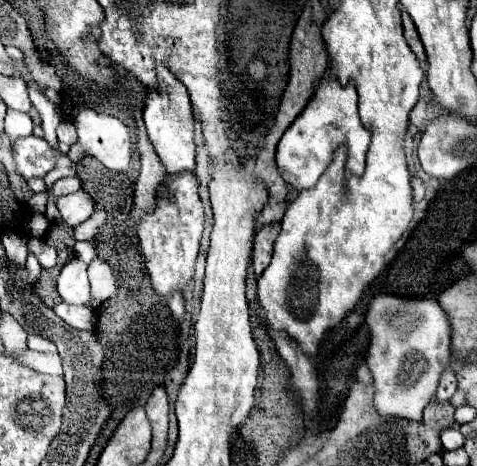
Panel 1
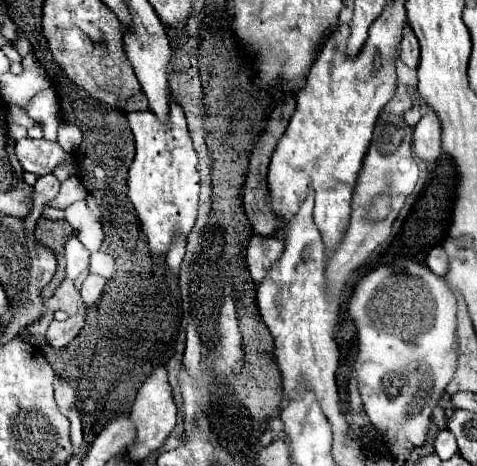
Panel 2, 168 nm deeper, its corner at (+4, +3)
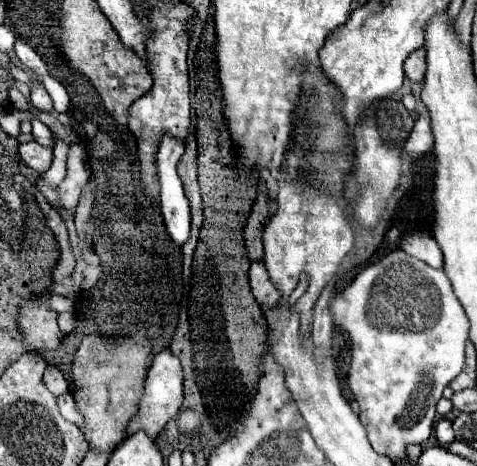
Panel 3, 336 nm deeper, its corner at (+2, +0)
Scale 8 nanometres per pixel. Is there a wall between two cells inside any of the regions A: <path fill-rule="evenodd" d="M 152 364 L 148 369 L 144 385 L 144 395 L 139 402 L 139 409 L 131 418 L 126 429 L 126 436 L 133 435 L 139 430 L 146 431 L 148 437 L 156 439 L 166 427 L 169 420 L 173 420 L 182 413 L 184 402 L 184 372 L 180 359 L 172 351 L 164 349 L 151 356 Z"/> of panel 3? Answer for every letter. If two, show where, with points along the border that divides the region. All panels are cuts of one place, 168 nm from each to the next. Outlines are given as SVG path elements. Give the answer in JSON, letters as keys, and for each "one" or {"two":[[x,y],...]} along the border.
{"A":"one"}

